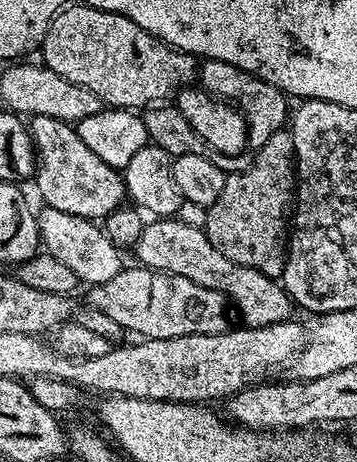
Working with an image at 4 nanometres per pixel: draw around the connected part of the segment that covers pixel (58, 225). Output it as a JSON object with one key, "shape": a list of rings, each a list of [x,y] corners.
{"shape":[[[43,205],[37,211],[38,237],[45,253],[56,256],[60,264],[65,264],[76,272],[79,283],[99,286],[112,280],[124,269],[124,261],[120,255],[119,247],[108,240],[105,229],[97,221],[80,216],[72,216],[68,212],[60,212],[56,208]]]}

